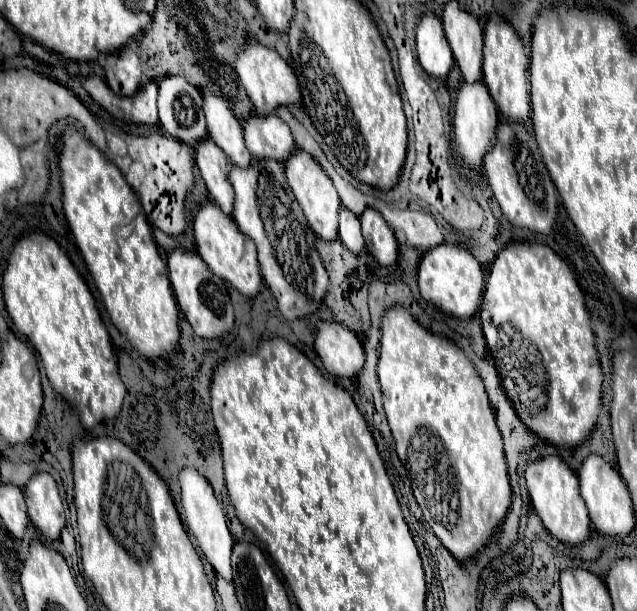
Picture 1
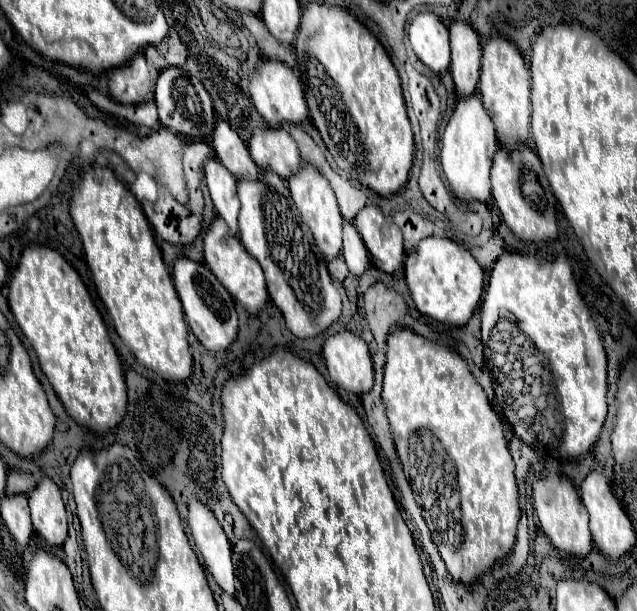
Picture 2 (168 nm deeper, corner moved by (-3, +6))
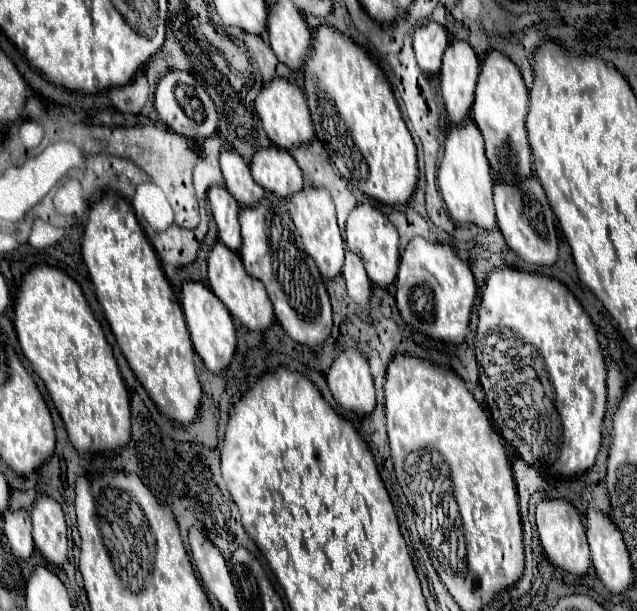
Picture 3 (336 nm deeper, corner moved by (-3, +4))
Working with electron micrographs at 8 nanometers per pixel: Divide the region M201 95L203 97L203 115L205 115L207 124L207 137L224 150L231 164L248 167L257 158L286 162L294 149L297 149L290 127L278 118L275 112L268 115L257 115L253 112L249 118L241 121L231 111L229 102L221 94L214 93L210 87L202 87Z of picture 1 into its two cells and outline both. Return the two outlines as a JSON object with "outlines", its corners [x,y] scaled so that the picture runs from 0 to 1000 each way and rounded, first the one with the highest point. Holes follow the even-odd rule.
{"outlines":[[[[317,142],[319,188],[323,193],[328,227],[352,245],[363,268],[389,273],[397,267],[396,252],[386,242],[381,203],[359,175],[356,162],[336,152],[330,142]]],[[[397,183],[380,203],[386,242],[397,260],[449,265],[466,244],[455,208],[432,183],[421,188]]]]}

